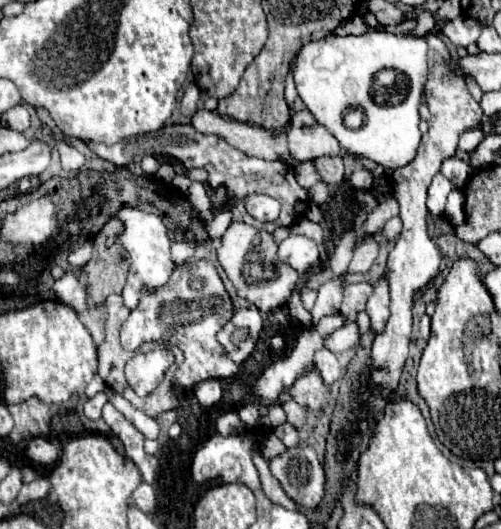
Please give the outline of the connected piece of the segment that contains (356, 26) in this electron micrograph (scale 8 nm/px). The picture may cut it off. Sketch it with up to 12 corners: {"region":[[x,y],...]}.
{"region":[[362,16],[338,24],[332,36],[362,36],[366,32],[384,30],[384,26],[370,28]]}

